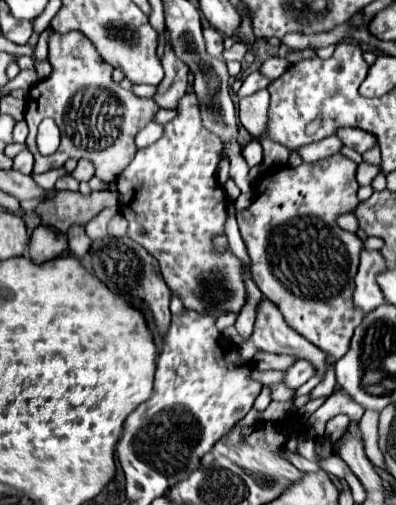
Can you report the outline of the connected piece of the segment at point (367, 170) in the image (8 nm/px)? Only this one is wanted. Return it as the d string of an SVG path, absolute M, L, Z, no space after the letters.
M360 164L358 166L358 174L356 174L356 180L358 180L358 184L360 186L370 186L372 184L372 180L374 180L374 176L380 172L380 168L376 168L376 166L368 166L368 164Z

